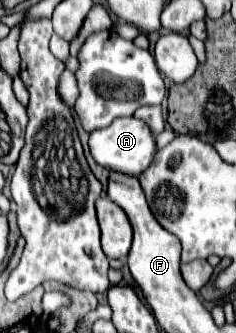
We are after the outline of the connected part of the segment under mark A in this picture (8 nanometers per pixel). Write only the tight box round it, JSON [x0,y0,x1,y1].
[90,117,156,175]

